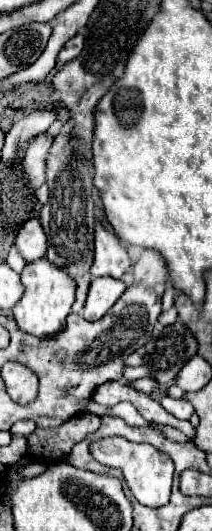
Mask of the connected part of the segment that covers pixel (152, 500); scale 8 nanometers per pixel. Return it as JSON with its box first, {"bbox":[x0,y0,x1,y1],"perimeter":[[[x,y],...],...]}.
{"bbox":[93,437,173,507],"perimeter":[[[107,437],[107,439],[99,439],[93,443],[93,457],[101,465],[121,469],[127,487],[131,489],[135,499],[139,499],[143,505],[161,507],[169,501],[171,485],[173,485],[173,461],[165,453],[153,449],[151,445],[131,443],[123,437]]]}

